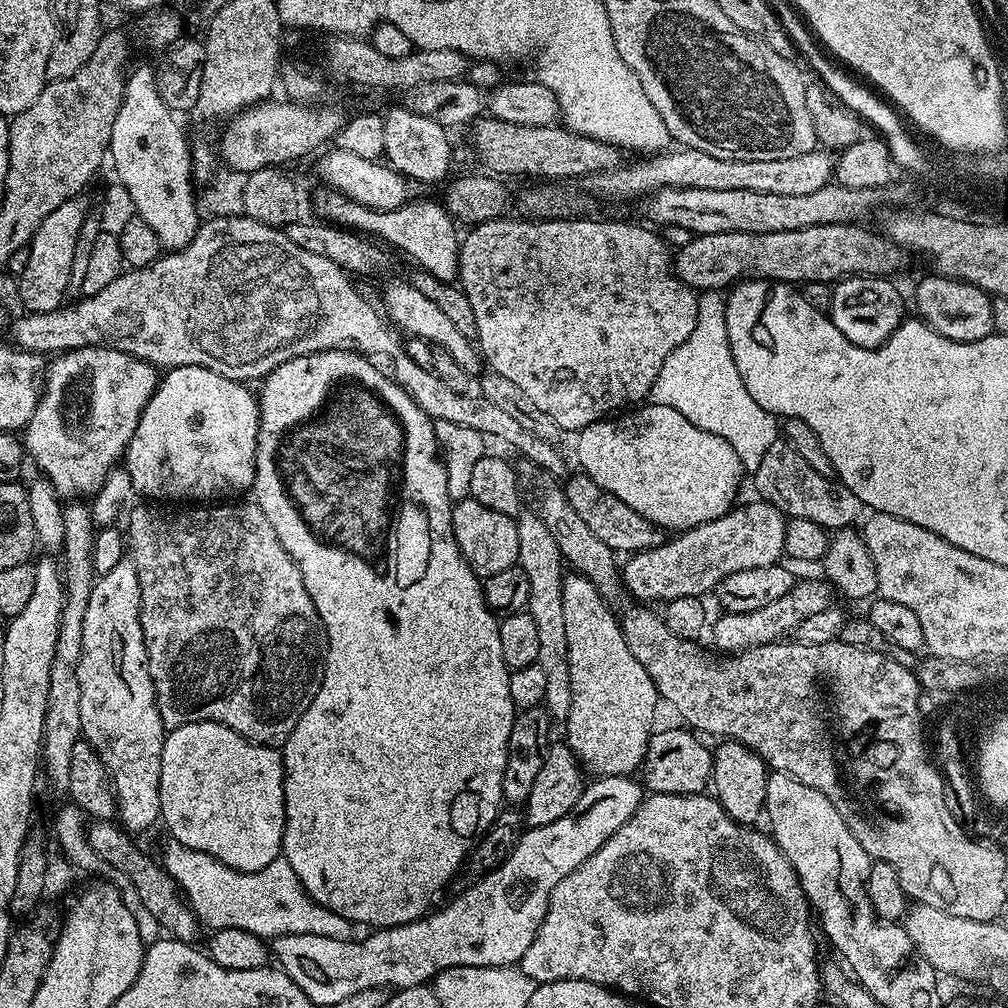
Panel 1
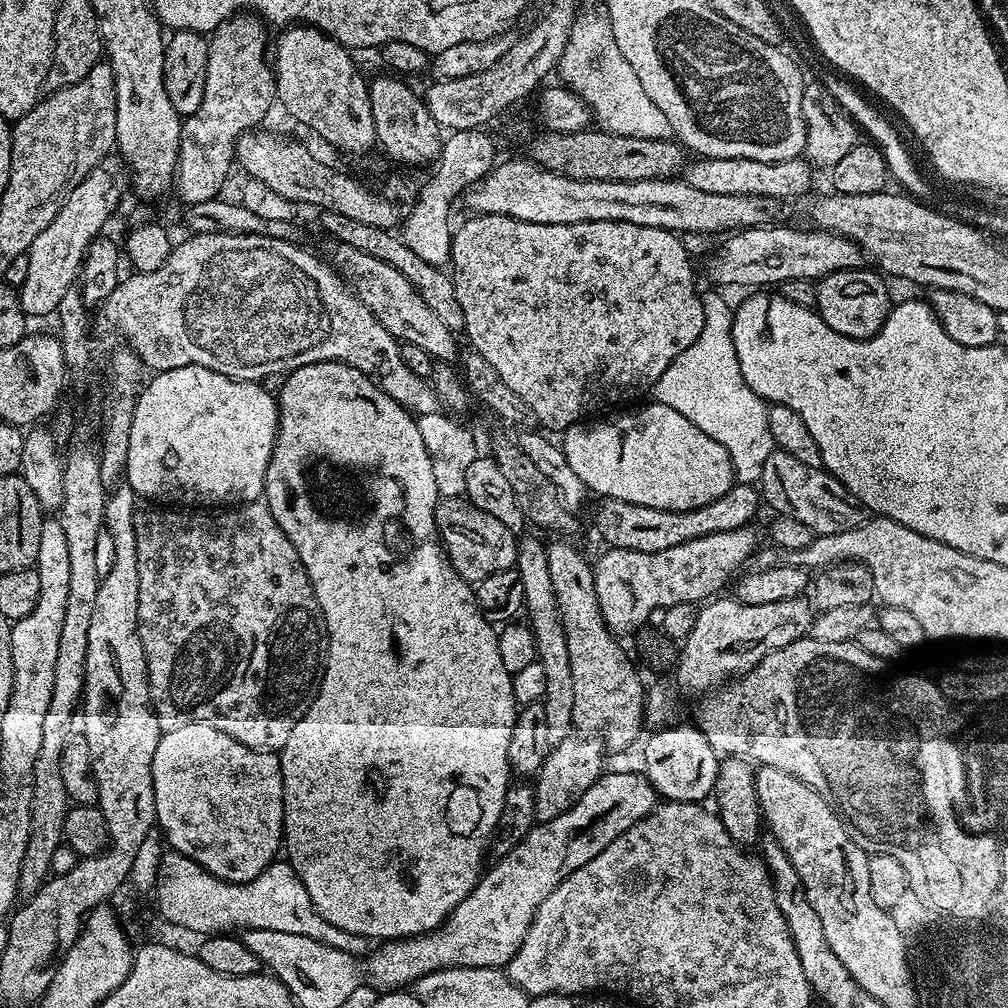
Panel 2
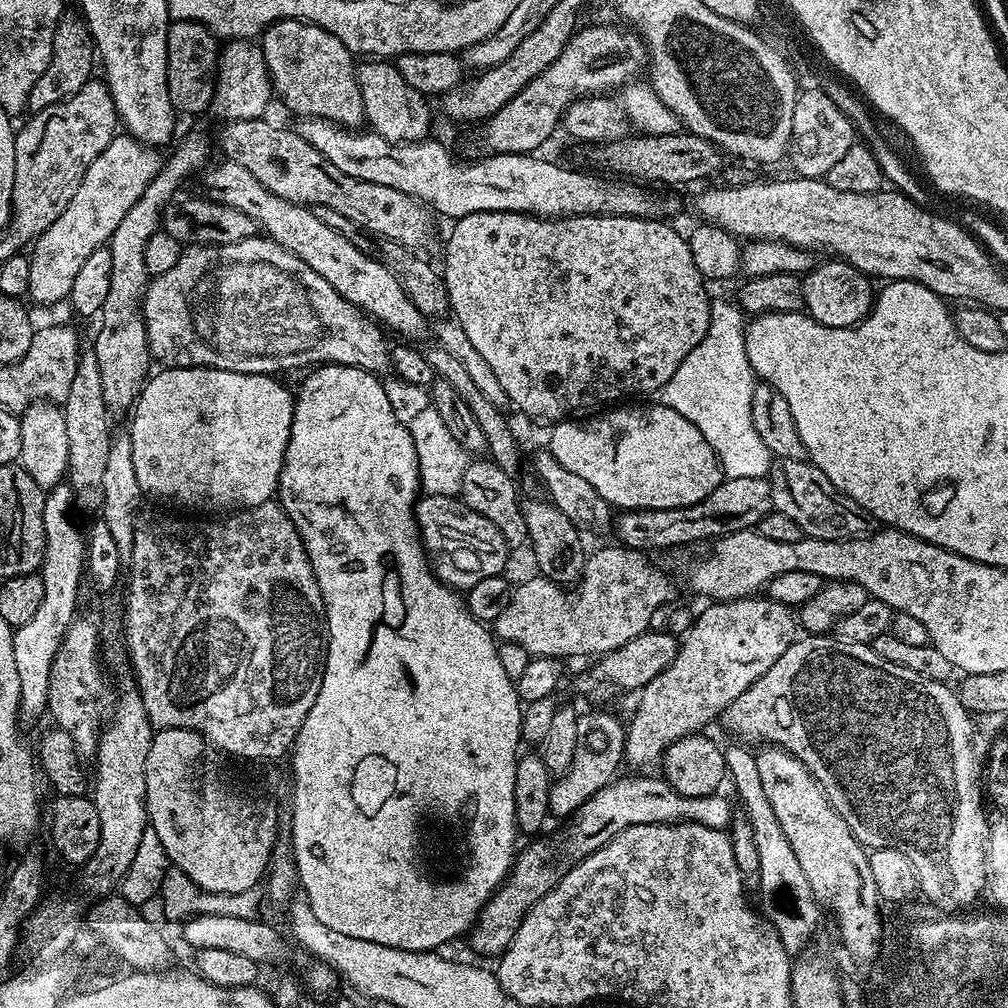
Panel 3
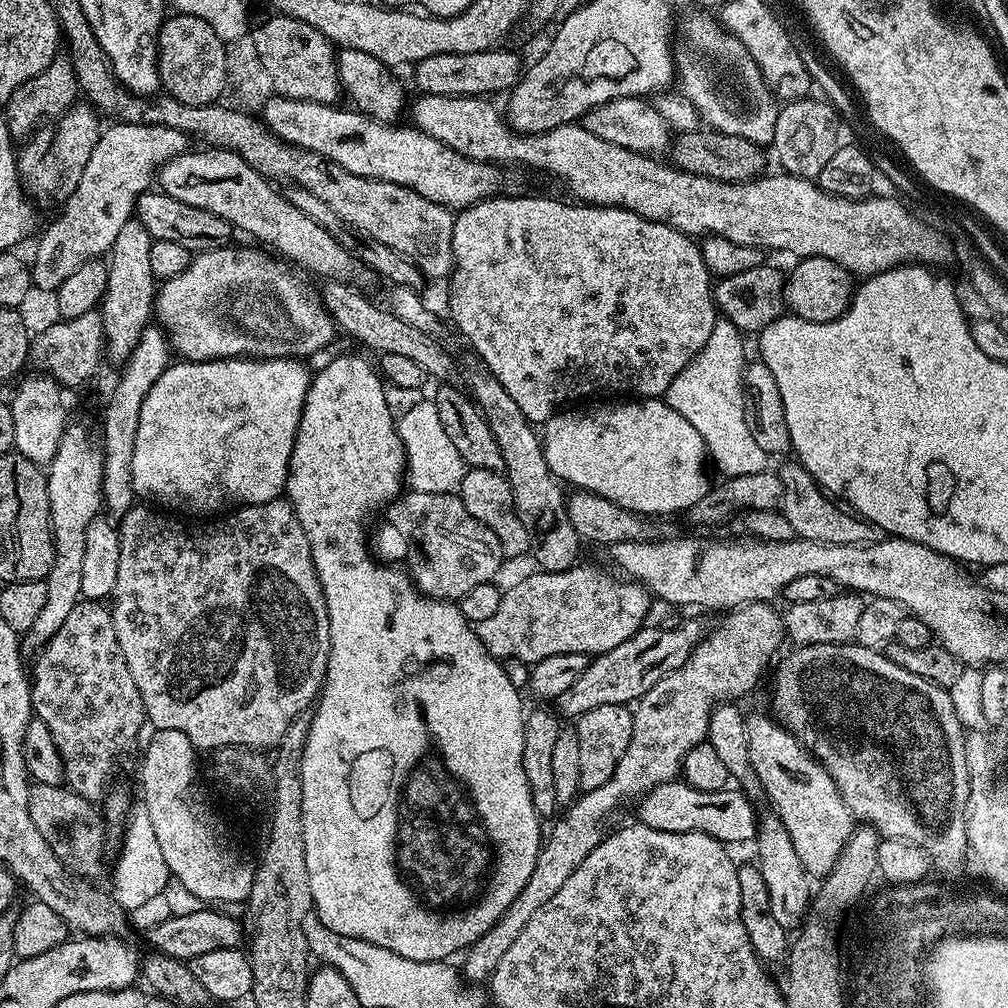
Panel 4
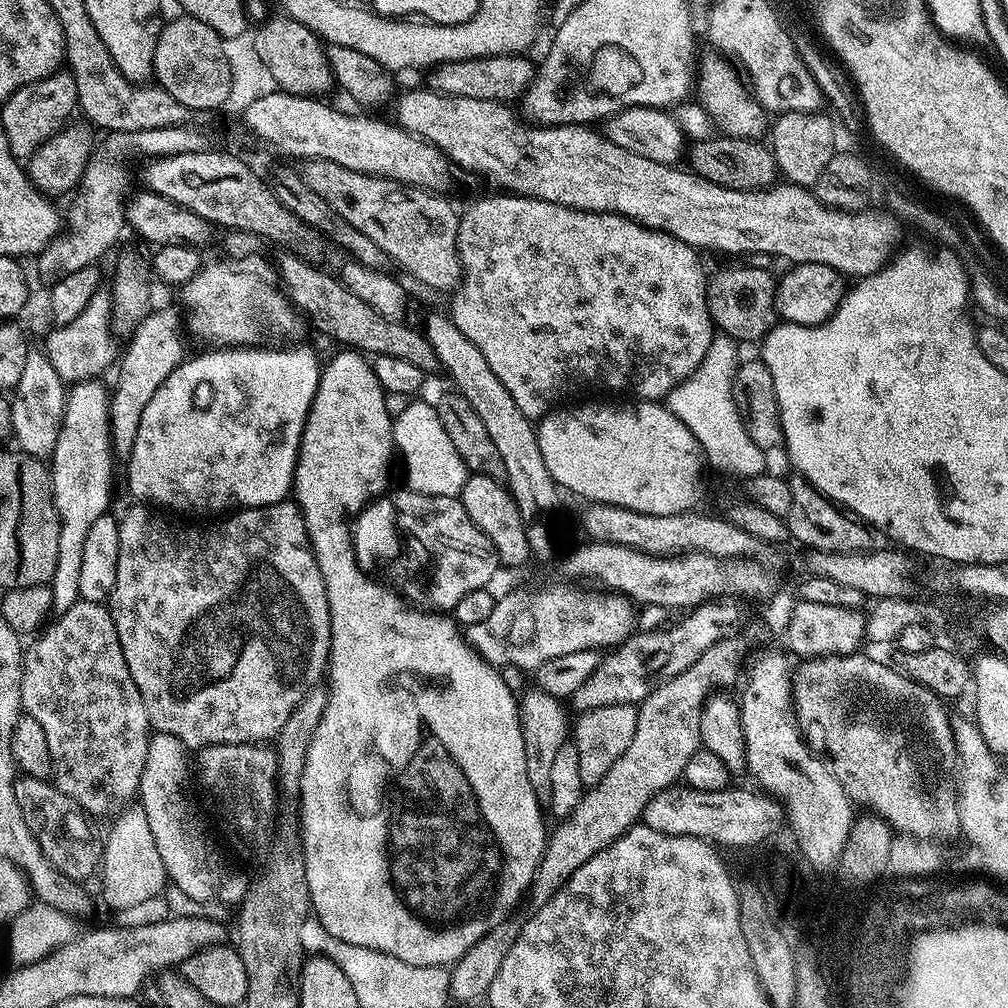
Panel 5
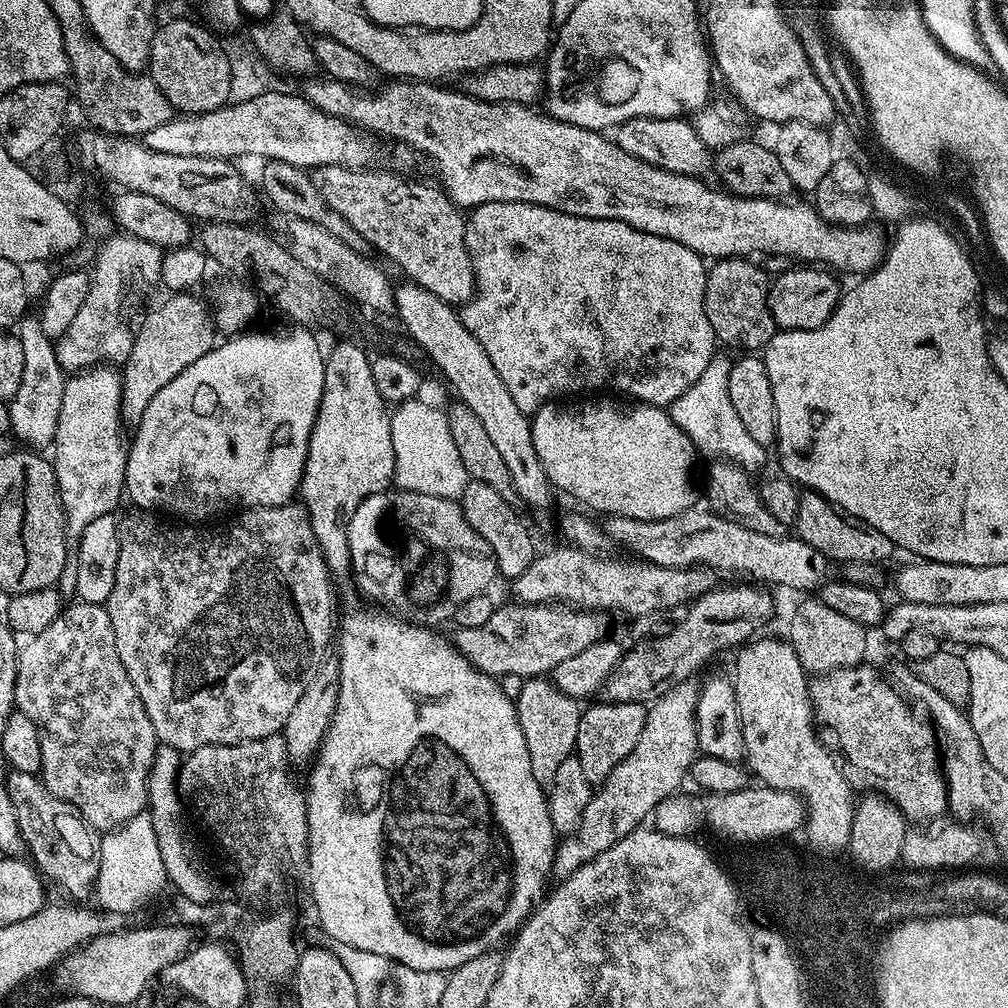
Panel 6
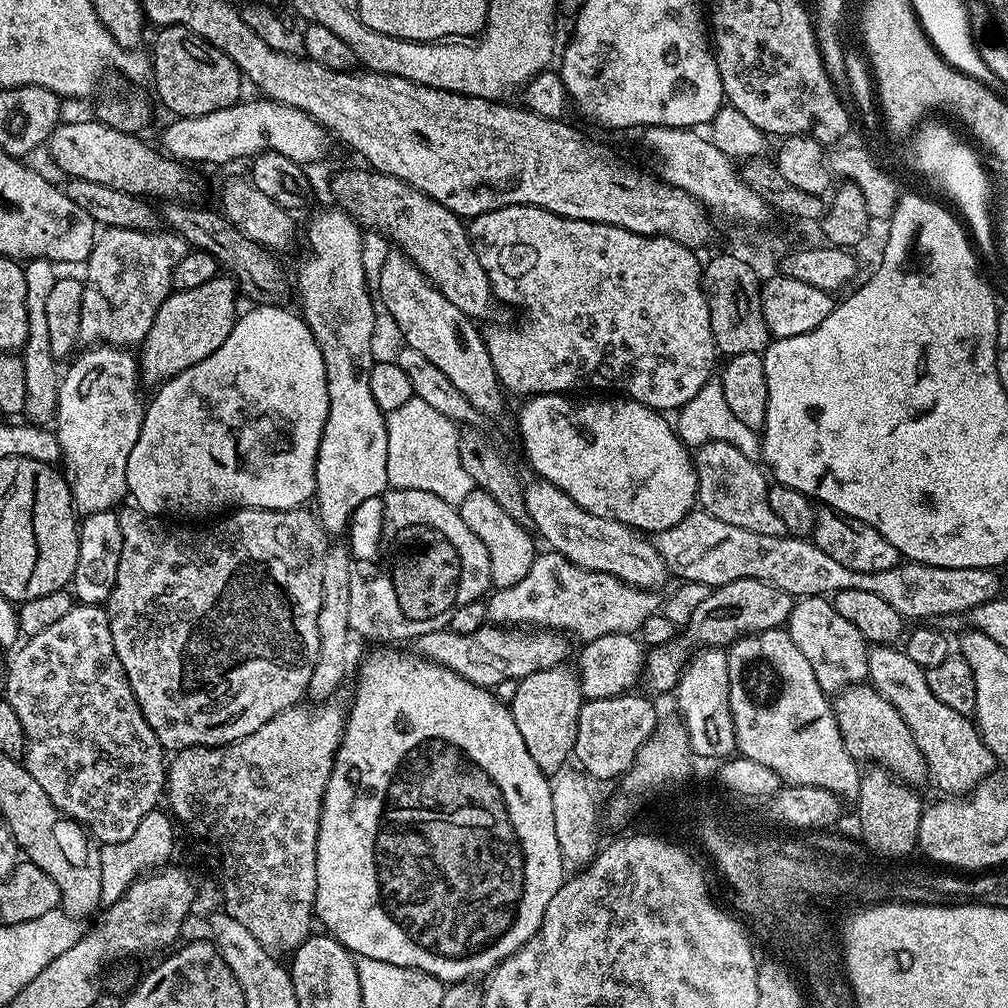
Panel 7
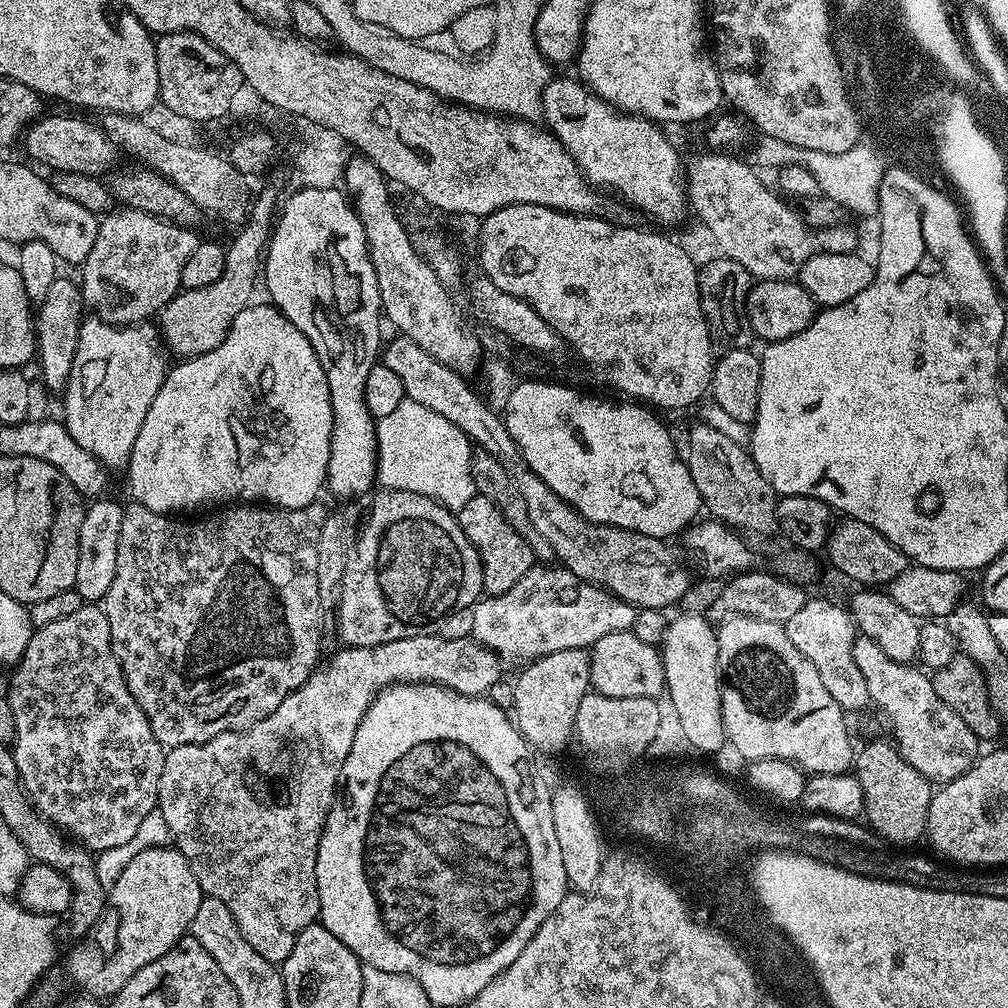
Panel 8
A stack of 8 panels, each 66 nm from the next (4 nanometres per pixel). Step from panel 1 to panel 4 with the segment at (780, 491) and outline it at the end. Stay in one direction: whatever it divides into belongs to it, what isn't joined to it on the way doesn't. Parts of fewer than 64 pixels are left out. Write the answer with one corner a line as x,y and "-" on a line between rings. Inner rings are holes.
784,464
778,468
778,475
784,491
782,515
786,522
790,522
799,539
813,540
819,544
870,544
881,539
878,525
849,510
839,499
825,492
803,464

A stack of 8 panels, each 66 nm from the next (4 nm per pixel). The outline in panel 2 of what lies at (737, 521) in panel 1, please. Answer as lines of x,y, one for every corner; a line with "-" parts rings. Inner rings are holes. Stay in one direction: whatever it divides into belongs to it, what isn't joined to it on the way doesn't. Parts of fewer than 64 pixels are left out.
747,526
734,530
722,530
714,534
706,534
702,538
694,538
690,542
682,542
682,546
670,546
670,550
658,550
657,552
635,552
634,550
626,550
625,548
608,548
604,550
604,553
600,556
600,561
595,561
594,571
596,573
596,597
598,598
598,606
600,607
600,613
608,629
617,637
624,638
627,632
638,631
652,615
654,615
653,617
657,615
658,610
663,610
670,606
678,606
679,604
699,605
701,602
707,601
713,594
719,593
716,591
718,591
724,583
726,583
725,585
729,583
728,578
736,571
736,573
739,573
741,571
739,568
742,567
747,560
751,561
753,557
755,557
758,551
758,545
756,545
756,532
754,529
755,527

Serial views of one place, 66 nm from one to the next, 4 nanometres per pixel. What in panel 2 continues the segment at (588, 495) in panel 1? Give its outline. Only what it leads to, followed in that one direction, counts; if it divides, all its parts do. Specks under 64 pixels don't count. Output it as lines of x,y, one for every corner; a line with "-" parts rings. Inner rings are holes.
739,482
733,483
732,488
722,494
722,498
716,498
714,502
701,508
682,512
658,510
654,506
638,506
609,496
595,502
596,532
605,540
605,545
608,548
625,548
635,552
670,550
670,546
682,546
682,542
690,542
706,534
747,527
753,523
756,511
762,508
759,491
753,485

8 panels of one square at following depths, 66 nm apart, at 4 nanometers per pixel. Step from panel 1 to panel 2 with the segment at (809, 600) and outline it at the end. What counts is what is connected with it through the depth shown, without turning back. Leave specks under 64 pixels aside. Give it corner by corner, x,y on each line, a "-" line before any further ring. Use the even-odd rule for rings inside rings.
804,596
762,606
746,606
734,598
716,599
720,598
709,599
697,611
694,630
690,630
690,638
682,642
681,648
684,649
681,652
679,649
674,664
677,682
692,692
704,694
713,686
723,685
742,676
758,662
762,662
766,654
790,646
790,642
803,640
809,635
814,609

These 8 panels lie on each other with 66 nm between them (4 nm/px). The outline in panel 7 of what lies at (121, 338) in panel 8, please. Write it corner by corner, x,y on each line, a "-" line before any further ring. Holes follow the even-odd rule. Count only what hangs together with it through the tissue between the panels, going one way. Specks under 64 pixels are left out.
101,344
84,351
88,352
81,351
71,361
73,364
69,366
68,373
65,371
60,380
54,431
60,443
62,468
66,473
68,485
72,487
72,503
75,504
77,513
89,516
95,512
115,509
121,503
119,500
128,496
126,462
142,430
146,400
145,397
140,397
139,392
139,388
142,388
140,365
129,349

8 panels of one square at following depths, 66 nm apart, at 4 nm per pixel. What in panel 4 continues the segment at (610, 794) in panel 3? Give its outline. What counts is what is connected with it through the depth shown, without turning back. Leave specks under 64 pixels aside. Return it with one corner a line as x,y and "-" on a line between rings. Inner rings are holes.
677,778
654,786
651,792
641,796
639,823
654,830
667,832
701,832
713,836
725,846
740,844
743,840
751,841
758,831
758,815
752,809
753,801
739,790
723,788
717,792
698,790

